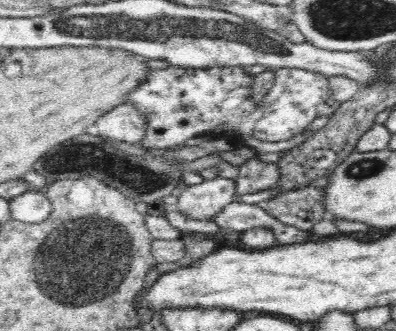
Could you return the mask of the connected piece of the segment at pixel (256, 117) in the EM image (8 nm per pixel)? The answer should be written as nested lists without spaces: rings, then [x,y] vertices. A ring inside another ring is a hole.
[[[169,66],[165,69],[149,69],[149,77],[147,77],[147,81],[140,81],[139,87],[137,87],[135,91],[127,93],[127,102],[133,104],[135,108],[139,109],[139,112],[143,114],[143,118],[145,118],[145,122],[148,123],[148,129],[146,131],[147,138],[142,142],[143,147],[149,149],[160,149],[161,152],[181,147],[188,139],[196,138],[216,128],[222,128],[224,130],[221,138],[226,139],[230,144],[239,142],[240,147],[245,146],[244,142],[247,141],[247,139],[251,139],[251,137],[254,137],[254,139],[259,141],[285,142],[291,140],[295,135],[303,134],[307,130],[307,127],[309,127],[317,117],[323,117],[323,115],[325,115],[325,117],[330,118],[342,104],[341,102],[335,101],[331,98],[331,94],[329,93],[328,77],[322,73],[299,68],[277,68],[274,69],[274,76],[274,84],[268,91],[267,95],[265,95],[259,103],[255,104],[251,101],[251,96],[249,96],[252,93],[251,84],[253,82],[253,76],[251,76],[251,73],[248,73],[247,68],[243,66],[215,66],[203,69]]]

